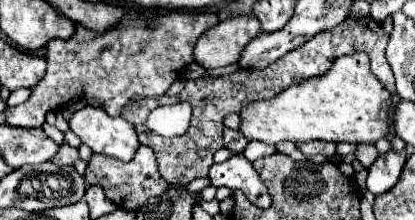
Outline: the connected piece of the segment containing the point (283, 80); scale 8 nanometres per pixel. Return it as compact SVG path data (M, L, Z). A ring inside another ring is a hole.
M346 18L334 30L326 30L326 32L316 34L316 38L312 38L304 46L284 54L280 60L266 66L264 70L238 70L238 72L226 74L226 76L208 76L208 78L188 80L186 88L176 98L164 94L164 96L156 96L156 98L142 98L138 102L128 102L122 108L122 116L132 124L146 124L148 114L160 104L174 104L174 102L180 102L180 100L188 100L192 104L192 124L182 136L162 138L152 130L138 134L140 144L150 146L156 152L156 160L158 160L158 168L160 168L162 178L168 184L188 184L196 178L208 178L208 170L214 164L212 156L218 148L222 148L222 120L228 114L240 112L256 100L274 98L276 94L280 94L282 90L286 90L292 84L298 84L302 80L326 74L330 70L332 62L340 54L352 54L354 50L372 50L374 76L392 94L396 94L394 74L392 74L392 68L388 66L388 60L384 56L386 46L388 46L388 34L382 30L380 22L376 22L372 18L362 18L362 20Z

